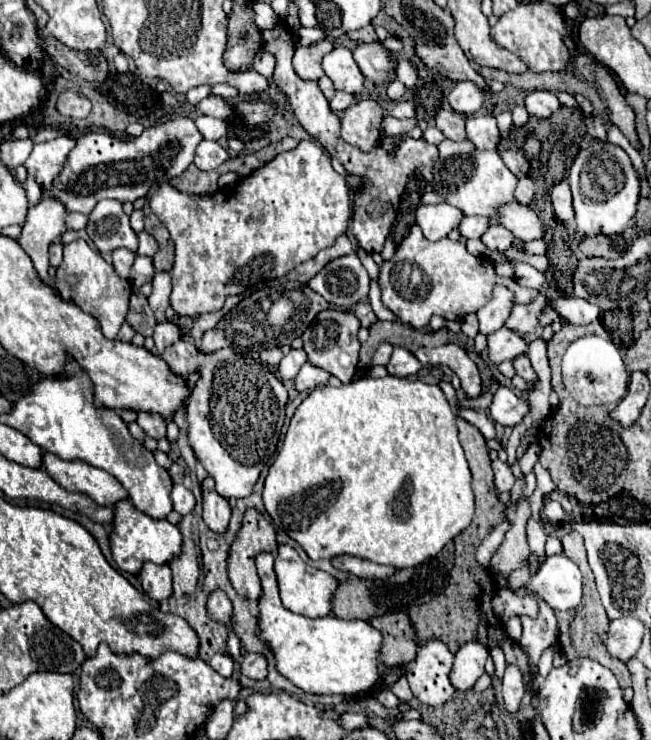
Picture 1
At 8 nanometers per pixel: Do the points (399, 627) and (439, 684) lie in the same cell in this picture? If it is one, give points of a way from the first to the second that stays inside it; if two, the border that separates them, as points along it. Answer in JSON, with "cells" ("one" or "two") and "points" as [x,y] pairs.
{"cells":"two","points":[[404,668],[407,667],[410,663],[412,663],[412,661],[416,658],[417,648]]}

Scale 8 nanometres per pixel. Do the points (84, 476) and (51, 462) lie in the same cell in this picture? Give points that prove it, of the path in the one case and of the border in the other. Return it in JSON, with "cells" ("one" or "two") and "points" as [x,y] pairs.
{"cells":"one","points":[[69,465]]}

